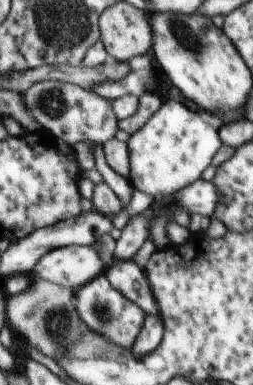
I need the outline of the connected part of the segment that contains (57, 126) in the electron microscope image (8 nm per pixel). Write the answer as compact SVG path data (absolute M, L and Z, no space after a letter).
M42 81L34 83L23 95L23 100L31 115L56 138L61 138L69 145L82 140L104 144L113 139L119 129L111 102L81 86L58 82Z

